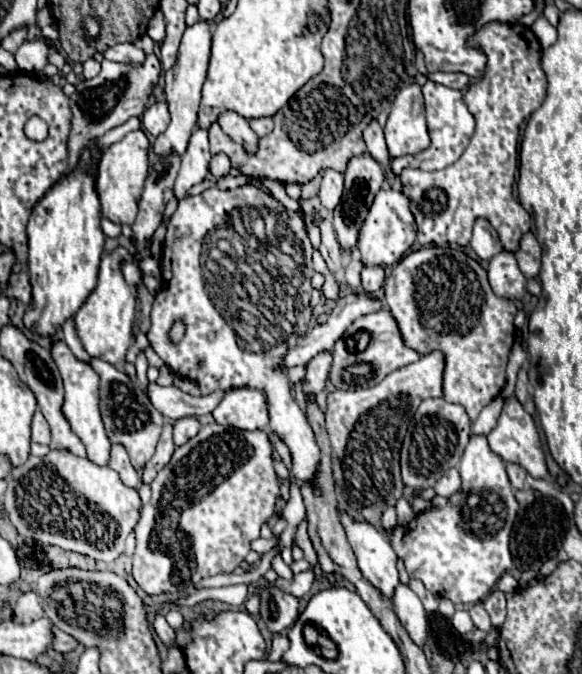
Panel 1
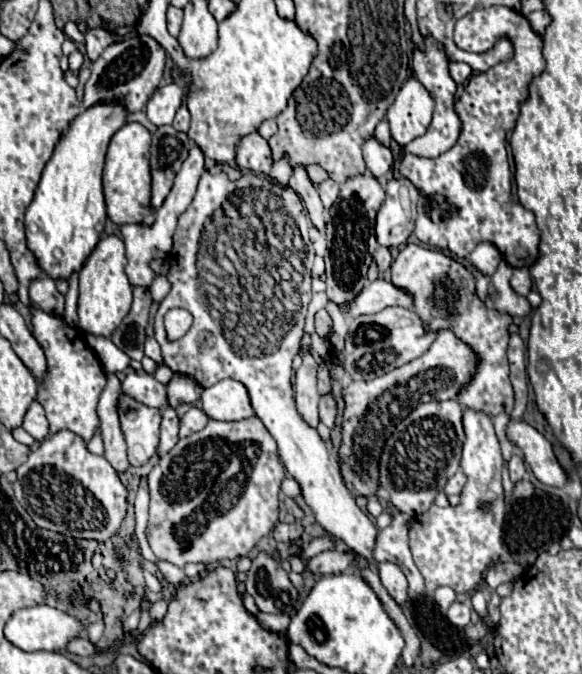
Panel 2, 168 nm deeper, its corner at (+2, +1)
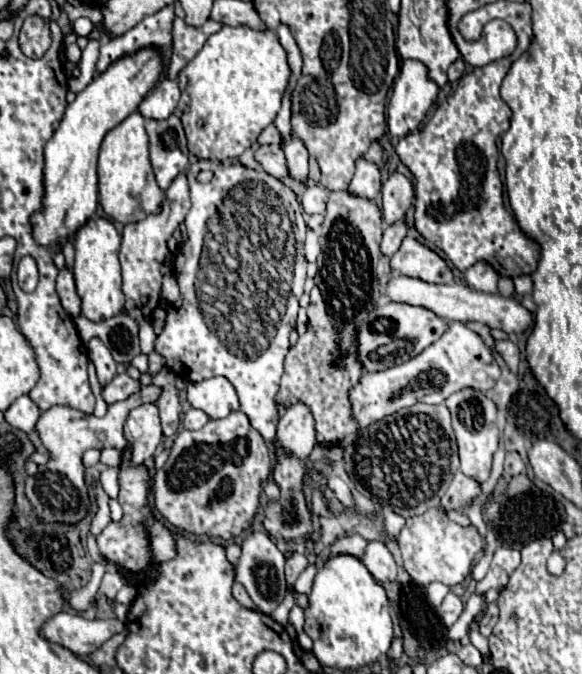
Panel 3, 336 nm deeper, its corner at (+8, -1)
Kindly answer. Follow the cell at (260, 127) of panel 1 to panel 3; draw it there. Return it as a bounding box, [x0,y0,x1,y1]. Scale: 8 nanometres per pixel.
[258,124,280,144]

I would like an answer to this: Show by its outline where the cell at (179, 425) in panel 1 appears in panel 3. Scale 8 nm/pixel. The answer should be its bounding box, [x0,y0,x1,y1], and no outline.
[182,408,210,430]

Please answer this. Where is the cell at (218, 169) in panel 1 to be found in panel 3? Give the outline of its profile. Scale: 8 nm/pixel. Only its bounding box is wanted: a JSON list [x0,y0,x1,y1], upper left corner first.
[176,26,290,160]

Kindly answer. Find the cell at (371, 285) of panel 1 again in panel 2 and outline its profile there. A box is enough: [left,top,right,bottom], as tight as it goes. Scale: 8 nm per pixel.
[374,246,392,272]

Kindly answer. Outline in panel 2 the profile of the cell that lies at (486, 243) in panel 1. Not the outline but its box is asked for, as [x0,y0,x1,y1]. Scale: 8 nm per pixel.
[470,242,502,276]

